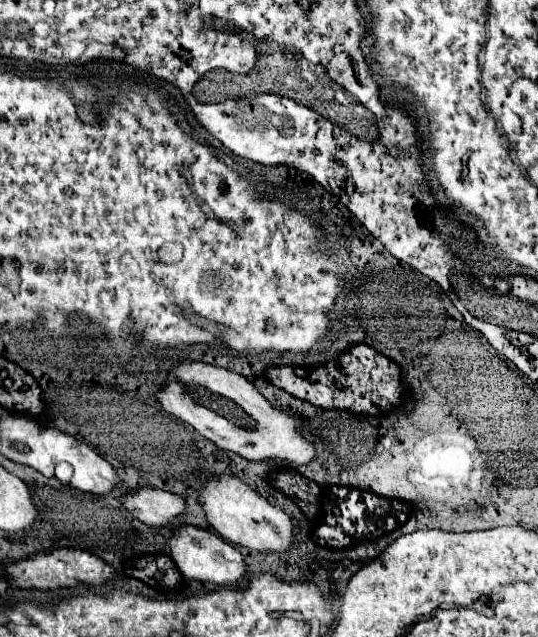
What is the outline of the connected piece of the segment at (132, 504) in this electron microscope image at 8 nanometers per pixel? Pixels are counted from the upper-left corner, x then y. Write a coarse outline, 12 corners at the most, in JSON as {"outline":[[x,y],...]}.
{"outline":[[155,488],[125,494],[137,520],[157,528],[187,512],[181,496]]}

